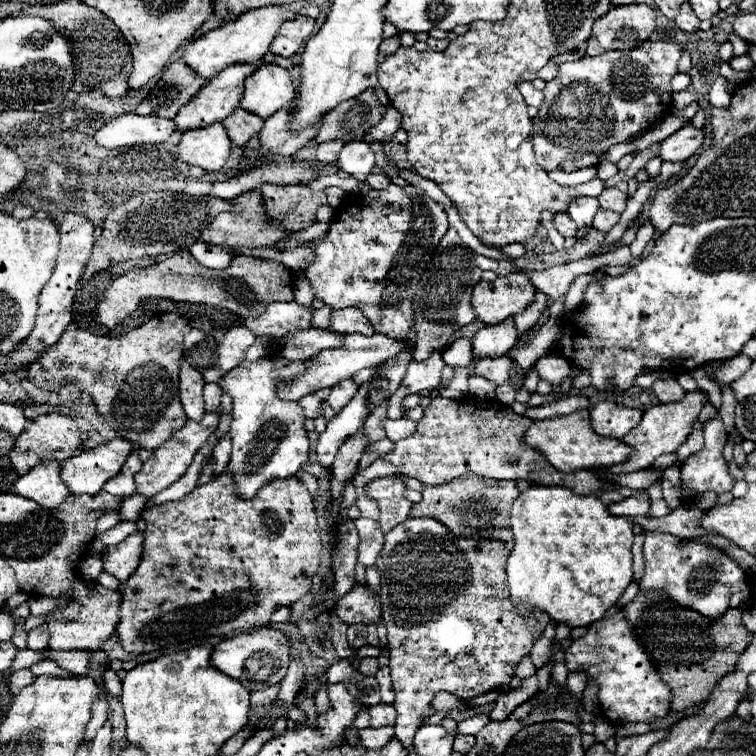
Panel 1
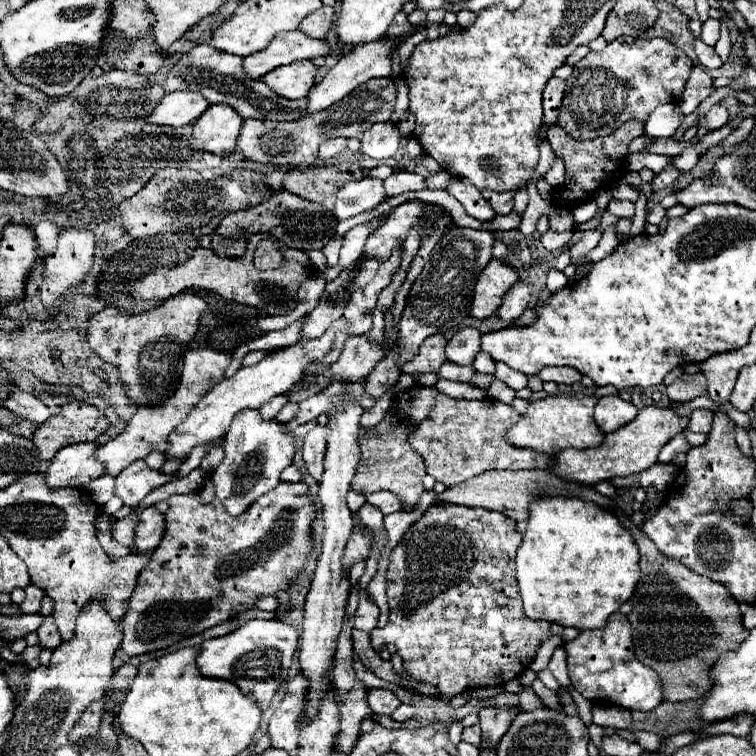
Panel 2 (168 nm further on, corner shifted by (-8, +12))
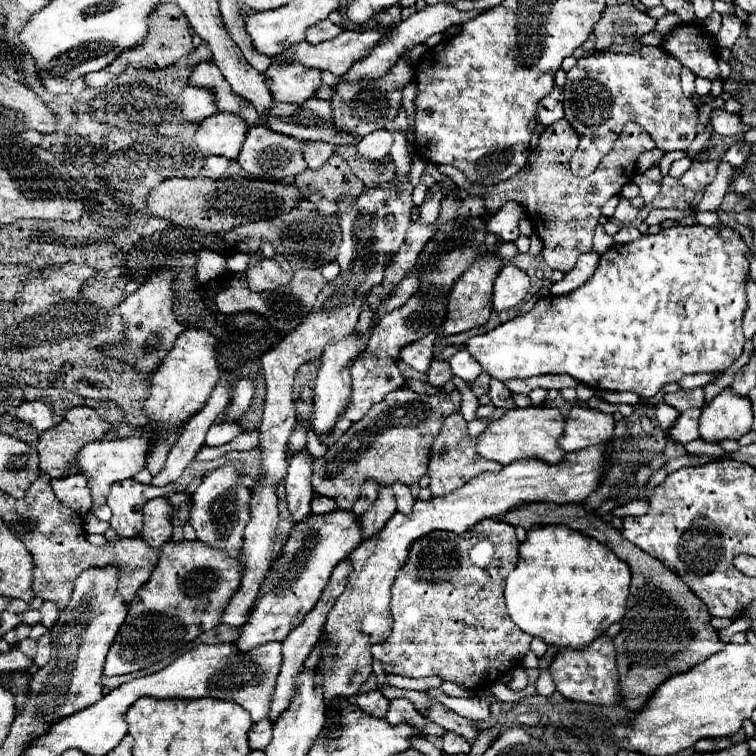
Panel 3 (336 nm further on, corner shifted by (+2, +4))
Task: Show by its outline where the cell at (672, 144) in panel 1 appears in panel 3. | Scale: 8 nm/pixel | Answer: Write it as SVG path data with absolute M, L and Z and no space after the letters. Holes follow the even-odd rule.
M723 108L713 110L713 130L721 136L737 136L743 134L747 128L741 124L739 116L725 112Z

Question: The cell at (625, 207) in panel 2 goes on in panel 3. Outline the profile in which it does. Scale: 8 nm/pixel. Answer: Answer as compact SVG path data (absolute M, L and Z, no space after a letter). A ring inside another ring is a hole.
M621 200L613 214L613 220L621 222L621 224L631 224L635 218L637 218L637 210L627 200Z

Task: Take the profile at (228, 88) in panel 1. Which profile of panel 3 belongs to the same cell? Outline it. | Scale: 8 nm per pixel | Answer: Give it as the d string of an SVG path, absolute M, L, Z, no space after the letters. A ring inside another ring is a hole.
M367 30L367 32L341 32L335 40L321 42L317 46L311 46L309 42L293 44L293 48L287 48L285 52L277 54L273 58L273 64L305 64L305 68L317 68L333 72L335 76L341 76L353 62L363 58L375 44L381 42L389 30Z

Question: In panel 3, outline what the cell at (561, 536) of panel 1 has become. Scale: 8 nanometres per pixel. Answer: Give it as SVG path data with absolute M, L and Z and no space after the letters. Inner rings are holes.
M547 524L545 528L527 530L527 538L519 546L517 566L505 580L505 602L509 618L525 634L543 638L547 644L555 644L559 648L585 648L585 644L593 642L613 622L623 618L629 584L629 566L613 556L613 552L601 542L573 528Z

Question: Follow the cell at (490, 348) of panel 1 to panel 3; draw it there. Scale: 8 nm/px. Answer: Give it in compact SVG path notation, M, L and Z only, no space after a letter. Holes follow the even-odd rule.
M503 266L495 280L495 290L493 290L495 312L503 312L519 306L527 294L529 294L527 274L515 266Z

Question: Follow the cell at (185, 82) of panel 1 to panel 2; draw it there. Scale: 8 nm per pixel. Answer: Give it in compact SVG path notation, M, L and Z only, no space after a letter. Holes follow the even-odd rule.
M199 44L175 62L175 66L171 68L171 72L165 80L165 92L177 92L177 90L201 92L211 104L229 104L243 118L291 122L291 120L299 120L299 118L307 116L307 98L287 100L287 98L275 94L261 78L255 80L245 74L241 56L227 54L223 50L217 50L211 44Z

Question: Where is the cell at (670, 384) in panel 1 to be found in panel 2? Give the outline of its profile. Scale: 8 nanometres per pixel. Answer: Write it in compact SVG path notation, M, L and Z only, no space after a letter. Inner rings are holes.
M683 374L679 380L675 380L671 386L667 386L667 396L671 402L689 402L697 396L707 394L707 380L703 374L699 376L687 376Z

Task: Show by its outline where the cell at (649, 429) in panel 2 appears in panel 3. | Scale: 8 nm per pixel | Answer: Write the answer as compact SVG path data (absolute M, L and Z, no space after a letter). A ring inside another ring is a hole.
M597 444L567 454L565 460L559 464L549 464L539 458L515 460L501 472L485 472L471 478L463 488L455 492L449 492L445 496L433 496L427 502L417 500L409 516L397 512L377 536L357 546L349 554L349 560L353 562L353 572L347 578L345 592L337 598L325 624L325 632L329 632L331 640L329 646L323 650L323 658L319 662L323 674L317 676L317 682L323 686L325 692L325 704L329 704L335 696L357 694L359 686L369 678L373 662L371 646L385 640L391 632L389 588L397 578L399 568L405 564L411 542L431 530L451 530L455 534L463 534L479 520L499 516L525 502L583 502L599 488L601 476L605 472L605 460L609 454L609 444Z

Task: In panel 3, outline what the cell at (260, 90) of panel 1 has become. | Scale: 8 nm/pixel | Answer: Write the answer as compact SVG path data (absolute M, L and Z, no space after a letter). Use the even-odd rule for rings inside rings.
M301 64L271 66L269 72L265 72L265 84L269 86L273 100L301 104L319 88L321 70L305 68Z

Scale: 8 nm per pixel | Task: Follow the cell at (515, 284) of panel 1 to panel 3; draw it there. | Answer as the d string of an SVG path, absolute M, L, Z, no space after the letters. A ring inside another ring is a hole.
M489 254L489 256L483 256L483 258L475 260L461 274L461 278L453 284L453 292L451 292L449 306L447 306L447 320L443 324L443 332L447 336L471 330L475 326L483 326L489 320L489 314L493 310L491 292L493 292L493 282L497 278L497 272L501 272L501 260L495 254Z

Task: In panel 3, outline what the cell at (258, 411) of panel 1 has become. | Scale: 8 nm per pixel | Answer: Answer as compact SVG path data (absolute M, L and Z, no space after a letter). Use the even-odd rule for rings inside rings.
M227 460L217 470L209 472L201 486L191 496L191 514L189 522L193 524L197 538L205 544L211 544L215 548L221 548L235 556L243 546L243 530L249 522L249 500L251 500L251 488L241 484L241 478L245 476L243 464L239 460Z

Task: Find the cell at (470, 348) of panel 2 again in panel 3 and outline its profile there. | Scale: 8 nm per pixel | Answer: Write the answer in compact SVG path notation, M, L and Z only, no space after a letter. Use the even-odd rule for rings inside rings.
M433 360L431 368L427 370L427 378L429 378L431 386L443 386L447 380L453 378L449 362L445 362L445 360Z

